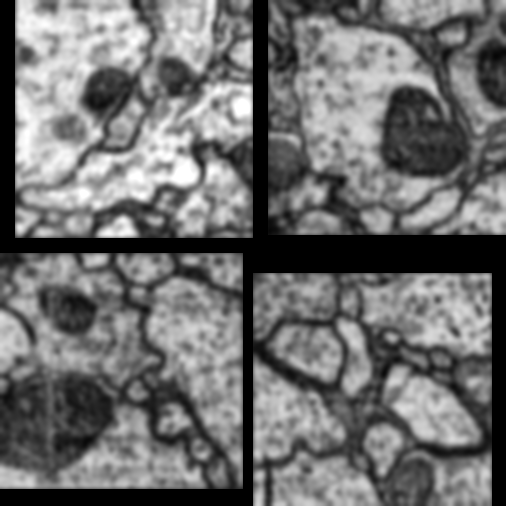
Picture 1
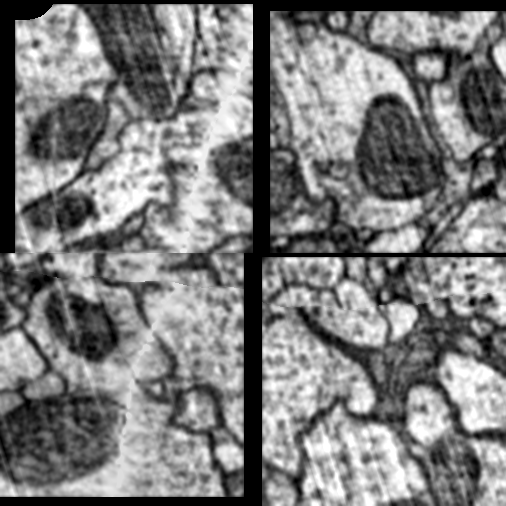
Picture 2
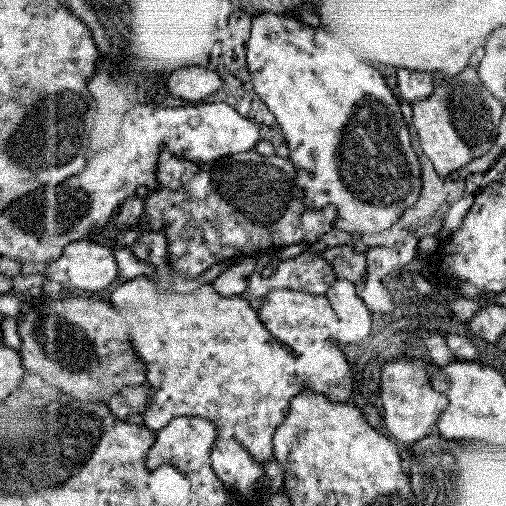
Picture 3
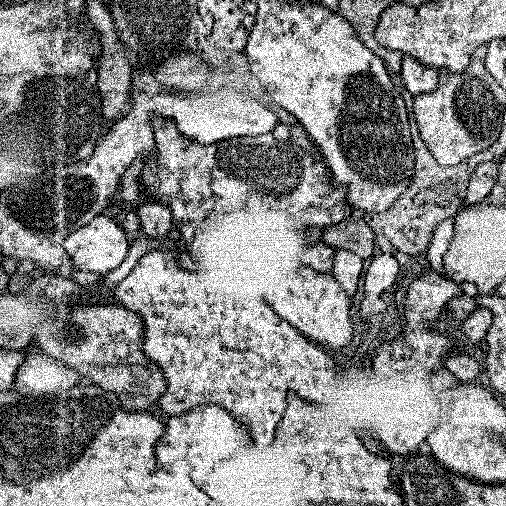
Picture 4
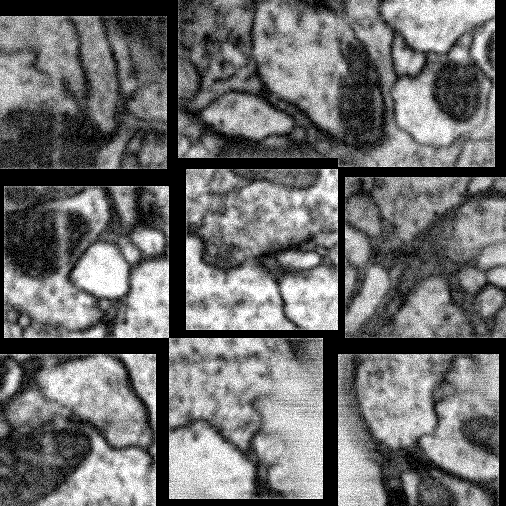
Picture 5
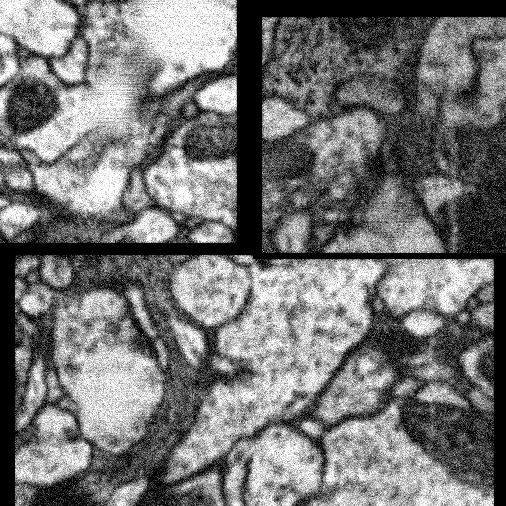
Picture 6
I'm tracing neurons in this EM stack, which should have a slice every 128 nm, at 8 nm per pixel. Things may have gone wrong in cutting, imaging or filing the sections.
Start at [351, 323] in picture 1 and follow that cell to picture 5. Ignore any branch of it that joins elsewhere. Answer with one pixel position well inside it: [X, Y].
[353, 245]

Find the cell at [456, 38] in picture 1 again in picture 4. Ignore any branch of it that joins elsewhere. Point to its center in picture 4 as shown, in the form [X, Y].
[418, 79]

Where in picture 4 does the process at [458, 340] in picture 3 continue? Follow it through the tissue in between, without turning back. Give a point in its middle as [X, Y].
[465, 368]

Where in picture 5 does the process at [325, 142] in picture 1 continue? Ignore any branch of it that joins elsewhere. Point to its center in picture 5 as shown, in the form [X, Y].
[306, 54]

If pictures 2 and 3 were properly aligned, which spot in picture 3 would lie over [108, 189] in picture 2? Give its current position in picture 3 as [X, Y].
[104, 187]

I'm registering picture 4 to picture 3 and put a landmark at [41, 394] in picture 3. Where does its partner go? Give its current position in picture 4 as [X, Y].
[51, 382]

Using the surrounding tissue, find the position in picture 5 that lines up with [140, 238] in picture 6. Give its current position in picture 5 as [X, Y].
[357, 239]

